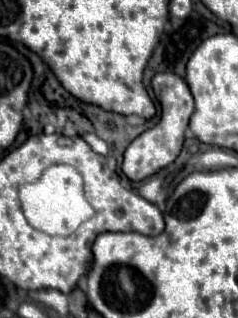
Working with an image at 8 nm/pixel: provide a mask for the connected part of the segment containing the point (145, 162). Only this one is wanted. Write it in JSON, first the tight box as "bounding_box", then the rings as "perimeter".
{"bounding_box":[121,73,195,183],"perimeter":[[[157,73],[151,81],[151,87],[153,87],[155,97],[159,99],[159,105],[161,105],[161,119],[151,131],[141,133],[137,139],[131,141],[131,145],[125,151],[125,161],[121,165],[122,172],[135,183],[147,179],[149,175],[155,175],[159,169],[163,169],[163,167],[167,167],[169,163],[175,161],[175,157],[179,155],[179,151],[183,147],[189,117],[195,109],[193,95],[191,95],[185,79],[181,79],[179,75],[175,75],[175,73]]]}

